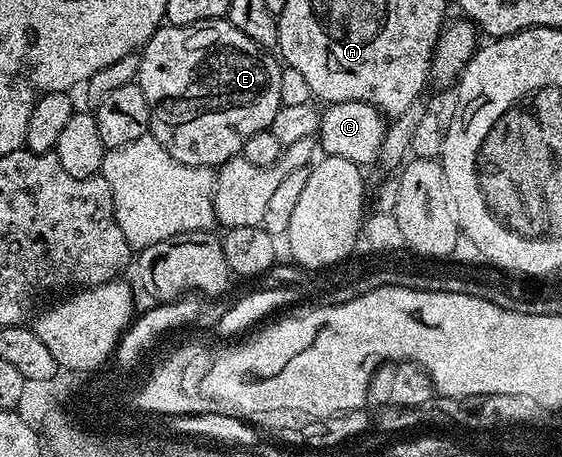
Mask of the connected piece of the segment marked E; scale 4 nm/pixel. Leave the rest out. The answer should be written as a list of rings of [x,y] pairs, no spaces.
[[[227,17],[211,18],[210,20],[202,20],[185,26],[161,25],[160,29],[144,43],[139,51],[140,71],[136,77],[136,82],[142,88],[142,96],[146,96],[146,104],[150,108],[150,124],[148,128],[152,137],[158,140],[158,144],[162,144],[162,148],[166,148],[166,152],[170,152],[170,156],[174,156],[174,160],[178,160],[187,166],[219,168],[226,160],[237,157],[243,151],[246,140],[250,140],[250,136],[271,127],[274,112],[278,112],[281,105],[282,66],[275,57],[272,59],[268,54],[271,53],[265,47],[254,44],[254,40],[250,40],[250,36],[246,36],[246,32],[234,28],[234,24],[229,22]]]

